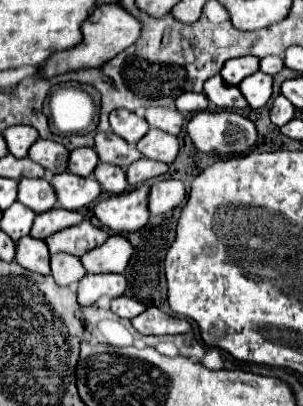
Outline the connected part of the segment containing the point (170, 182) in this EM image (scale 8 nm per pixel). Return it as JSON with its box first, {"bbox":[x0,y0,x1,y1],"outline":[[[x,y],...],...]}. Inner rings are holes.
{"bbox":[147,179,185,215],"outline":[[[167,179],[167,181],[155,181],[151,185],[151,193],[147,199],[147,209],[151,215],[167,213],[185,199],[185,185],[179,179]]]}

